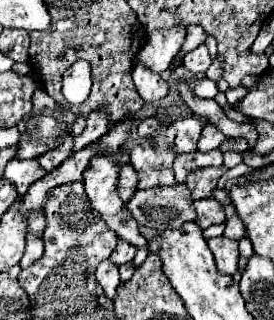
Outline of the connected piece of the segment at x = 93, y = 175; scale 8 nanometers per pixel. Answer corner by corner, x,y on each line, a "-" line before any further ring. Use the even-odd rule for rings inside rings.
96,156
90,166
84,170
84,188
86,188
86,194
90,198
90,204
92,208
100,214
100,218
104,220
104,224
124,242
130,242
132,246
136,248
148,248
146,246
146,238
142,238
140,230
138,230
138,224
134,222
134,218
130,216
130,212
124,208
124,202
118,198
116,194
116,178
118,178
118,166
114,160
110,160
112,156

